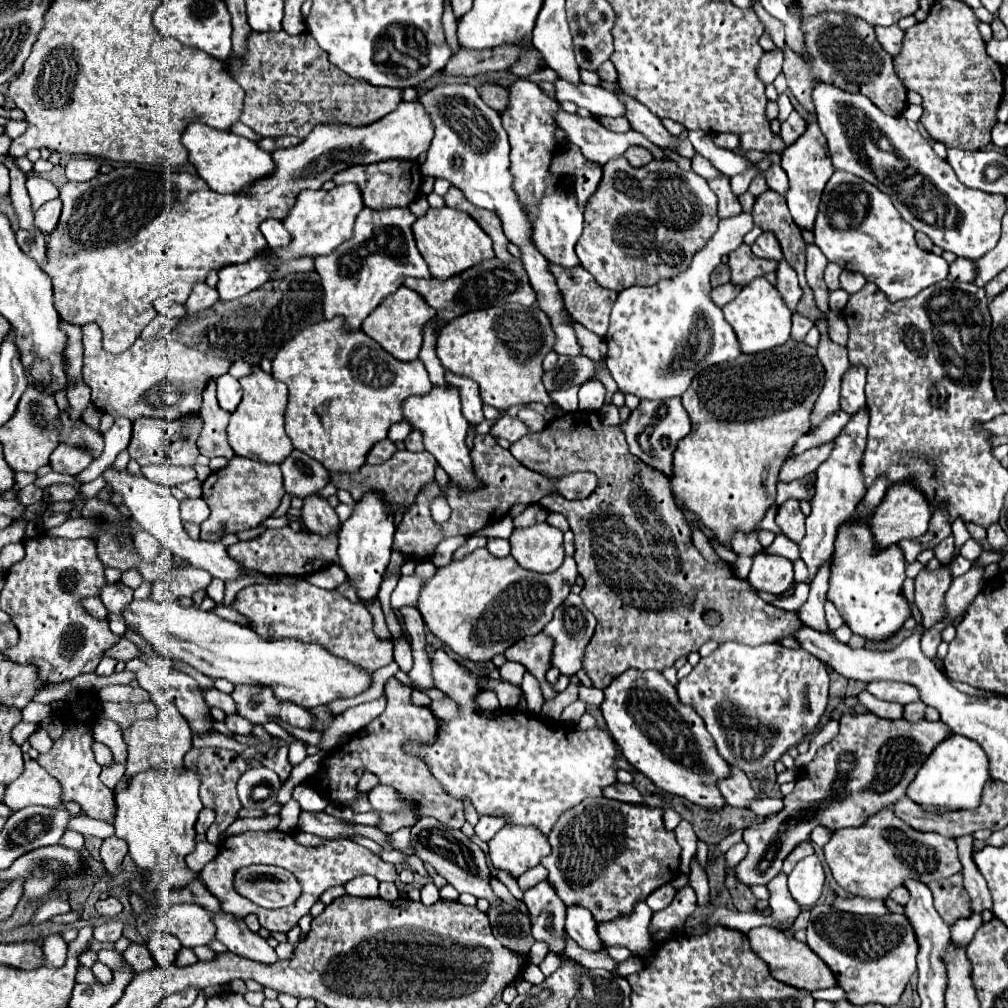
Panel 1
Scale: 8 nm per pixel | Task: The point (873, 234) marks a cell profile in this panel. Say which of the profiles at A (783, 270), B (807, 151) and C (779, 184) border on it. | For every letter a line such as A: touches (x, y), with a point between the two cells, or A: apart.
A: apart
B: touches (820, 200)
C: apart

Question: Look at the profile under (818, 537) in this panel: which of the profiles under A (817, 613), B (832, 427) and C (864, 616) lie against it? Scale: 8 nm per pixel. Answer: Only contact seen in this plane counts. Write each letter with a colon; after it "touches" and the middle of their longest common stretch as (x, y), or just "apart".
A: touches (818, 570)
B: touches (841, 427)
C: touches (835, 539)

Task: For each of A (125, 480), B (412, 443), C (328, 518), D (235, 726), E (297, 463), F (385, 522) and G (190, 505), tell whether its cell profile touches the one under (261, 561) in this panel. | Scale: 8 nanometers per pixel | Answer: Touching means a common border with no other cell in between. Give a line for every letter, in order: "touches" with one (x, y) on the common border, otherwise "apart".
A: touches (233, 559)
B: apart
C: touches (319, 534)
D: apart
E: apart
F: touches (337, 548)
G: apart

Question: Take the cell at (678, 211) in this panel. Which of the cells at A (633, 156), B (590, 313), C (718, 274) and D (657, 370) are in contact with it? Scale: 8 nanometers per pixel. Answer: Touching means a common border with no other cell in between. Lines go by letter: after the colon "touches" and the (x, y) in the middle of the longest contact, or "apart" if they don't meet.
A: touches (635, 166)
B: touches (595, 280)
C: apart
D: touches (676, 274)

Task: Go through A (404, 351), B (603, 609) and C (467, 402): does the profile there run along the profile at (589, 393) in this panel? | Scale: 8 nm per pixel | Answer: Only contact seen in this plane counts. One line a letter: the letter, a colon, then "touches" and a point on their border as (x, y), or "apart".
A: apart
B: touches (589, 411)
C: apart

